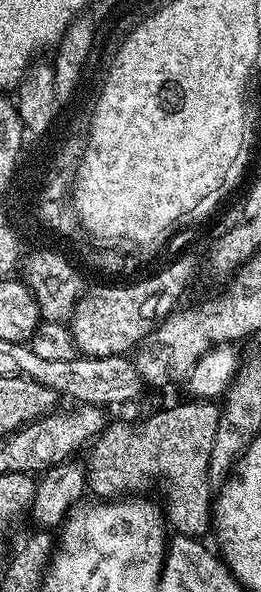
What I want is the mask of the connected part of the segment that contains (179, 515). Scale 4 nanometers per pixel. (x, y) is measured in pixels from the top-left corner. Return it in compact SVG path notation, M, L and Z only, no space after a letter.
M187 400L181 406L168 406L152 414L141 426L132 422L116 422L105 425L96 441L87 447L86 473L88 486L101 499L112 500L117 496L128 496L133 492L144 492L151 482L162 482L168 490L166 518L177 535L186 538L205 537L214 522L214 487L208 481L210 454L214 448L214 432L218 432L221 407L212 400Z

